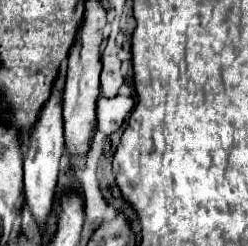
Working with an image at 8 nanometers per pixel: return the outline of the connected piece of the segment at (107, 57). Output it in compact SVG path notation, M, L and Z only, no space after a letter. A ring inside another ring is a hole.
M118 31L112 33L112 37L108 39L108 49L102 53L102 77L100 77L102 87L100 87L100 91L102 91L104 97L114 97L114 95L118 95L118 89L120 89L120 85L124 83L124 77L122 77L122 73L120 73L120 65L122 65L122 63L120 63L118 55L116 55L118 47L114 45L114 43L116 43L116 33L118 33Z

